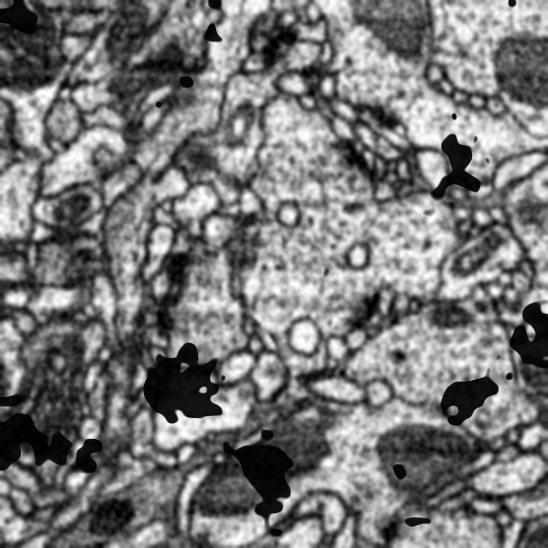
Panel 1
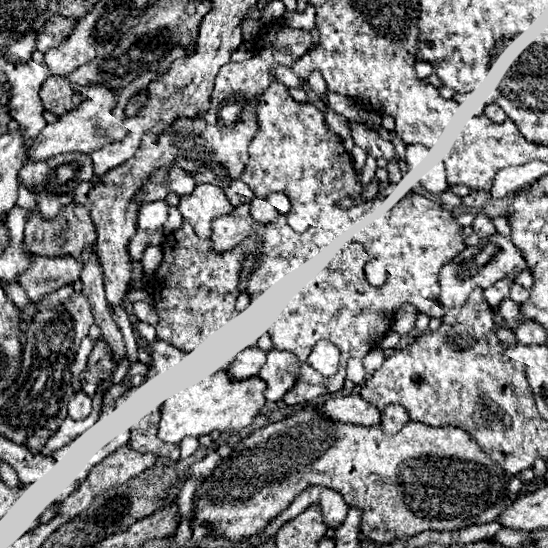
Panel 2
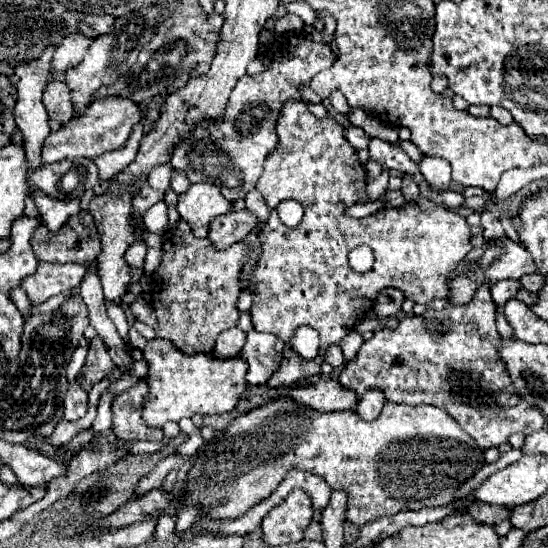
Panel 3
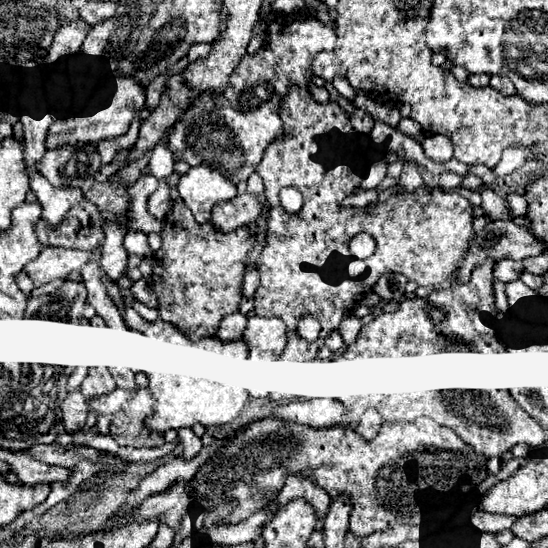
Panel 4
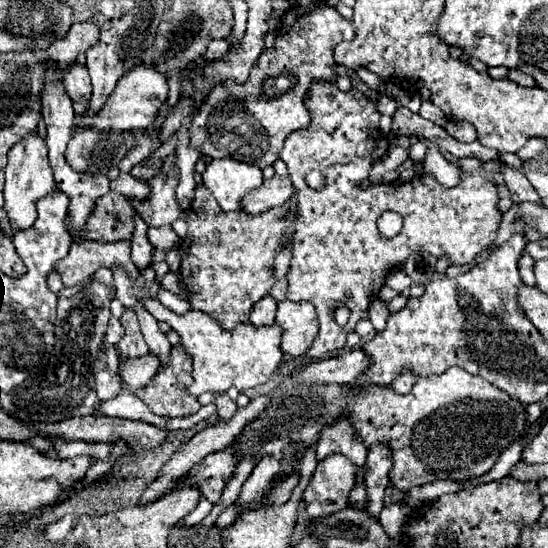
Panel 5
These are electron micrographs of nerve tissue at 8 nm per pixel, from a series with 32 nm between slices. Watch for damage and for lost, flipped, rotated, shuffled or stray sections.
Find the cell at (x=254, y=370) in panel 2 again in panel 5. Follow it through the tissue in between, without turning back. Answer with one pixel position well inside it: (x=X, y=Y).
(x=264, y=313)

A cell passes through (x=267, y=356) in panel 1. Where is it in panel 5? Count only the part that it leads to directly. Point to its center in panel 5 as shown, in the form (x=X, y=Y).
(x=300, y=323)

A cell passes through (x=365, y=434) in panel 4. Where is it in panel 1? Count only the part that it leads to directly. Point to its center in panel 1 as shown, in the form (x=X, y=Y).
(x=377, y=393)

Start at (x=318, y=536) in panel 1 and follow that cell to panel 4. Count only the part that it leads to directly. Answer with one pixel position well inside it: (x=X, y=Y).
(x=288, y=533)

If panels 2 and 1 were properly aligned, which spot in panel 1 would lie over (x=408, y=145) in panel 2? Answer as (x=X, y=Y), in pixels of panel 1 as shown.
(x=418, y=149)

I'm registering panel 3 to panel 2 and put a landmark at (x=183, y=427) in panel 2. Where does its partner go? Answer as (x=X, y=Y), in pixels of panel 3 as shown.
(x=164, y=412)

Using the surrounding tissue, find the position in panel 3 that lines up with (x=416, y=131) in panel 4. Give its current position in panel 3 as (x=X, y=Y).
(x=415, y=151)

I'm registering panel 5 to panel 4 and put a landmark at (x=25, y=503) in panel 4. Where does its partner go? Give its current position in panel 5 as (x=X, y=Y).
(x=62, y=481)

